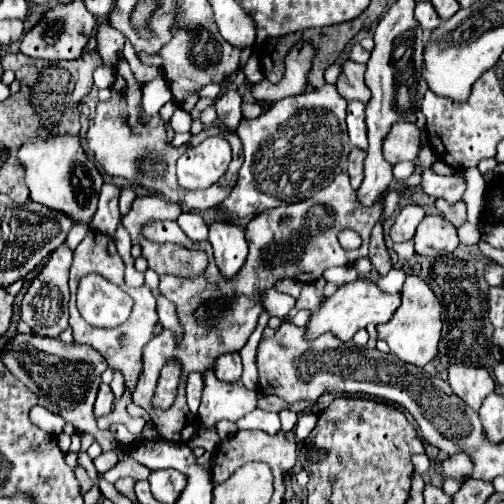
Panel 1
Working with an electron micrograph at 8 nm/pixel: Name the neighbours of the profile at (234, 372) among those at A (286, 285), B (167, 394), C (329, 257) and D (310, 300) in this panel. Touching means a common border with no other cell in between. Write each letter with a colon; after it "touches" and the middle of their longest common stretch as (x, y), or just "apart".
A: apart
B: apart
C: touches (222, 354)
D: apart

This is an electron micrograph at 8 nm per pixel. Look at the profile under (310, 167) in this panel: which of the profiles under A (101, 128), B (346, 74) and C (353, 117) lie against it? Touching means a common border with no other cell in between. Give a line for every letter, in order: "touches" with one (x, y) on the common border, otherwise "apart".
A: touches (239, 169)
B: touches (340, 94)
C: touches (346, 125)

